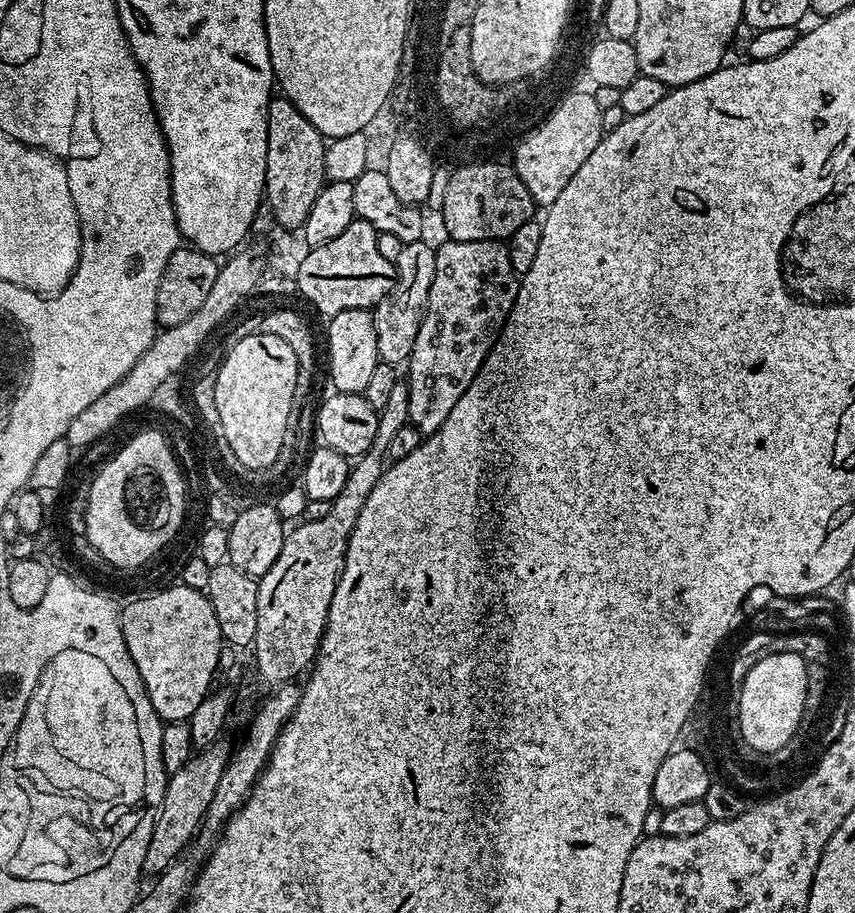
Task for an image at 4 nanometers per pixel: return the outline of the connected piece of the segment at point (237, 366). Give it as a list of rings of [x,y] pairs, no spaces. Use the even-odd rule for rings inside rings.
[[[253,330],[225,354],[215,372],[217,385],[214,395],[225,430],[223,443],[230,446],[245,468],[270,467],[278,458],[283,439],[290,431],[289,416],[295,378],[298,377],[298,358],[294,358],[294,350],[274,334]]]

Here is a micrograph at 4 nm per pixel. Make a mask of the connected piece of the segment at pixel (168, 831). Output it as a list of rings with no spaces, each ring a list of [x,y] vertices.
[[[221,742],[197,751],[182,766],[182,770],[171,773],[168,777],[166,794],[162,798],[162,806],[158,818],[154,822],[154,830],[150,834],[149,846],[145,849],[146,862],[144,871],[152,878],[159,877],[161,872],[169,868],[175,860],[184,855],[188,844],[201,831],[206,810],[210,810],[210,802],[214,802],[214,794],[218,790],[218,782],[226,770],[230,759],[230,748]]]

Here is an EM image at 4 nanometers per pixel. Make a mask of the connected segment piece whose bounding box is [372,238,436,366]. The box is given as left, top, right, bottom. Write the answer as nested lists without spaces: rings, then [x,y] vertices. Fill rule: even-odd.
[[[424,238],[415,240],[413,244],[403,245],[399,249],[400,253],[395,253],[396,285],[386,298],[382,298],[382,302],[376,304],[372,312],[378,338],[378,354],[383,363],[403,365],[414,350],[414,338],[418,338],[418,326],[422,326],[426,302],[430,298],[430,282],[434,282],[436,248],[426,241]]]

